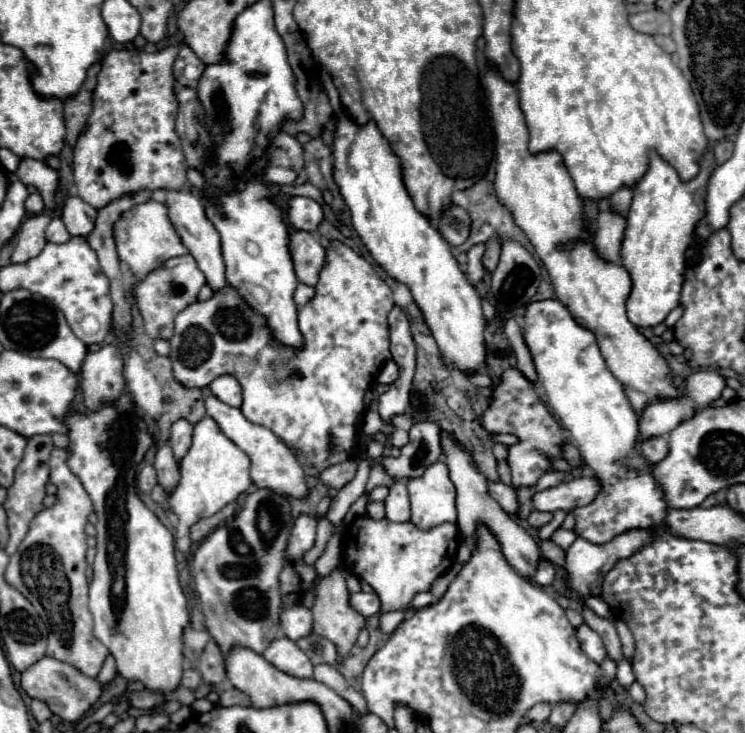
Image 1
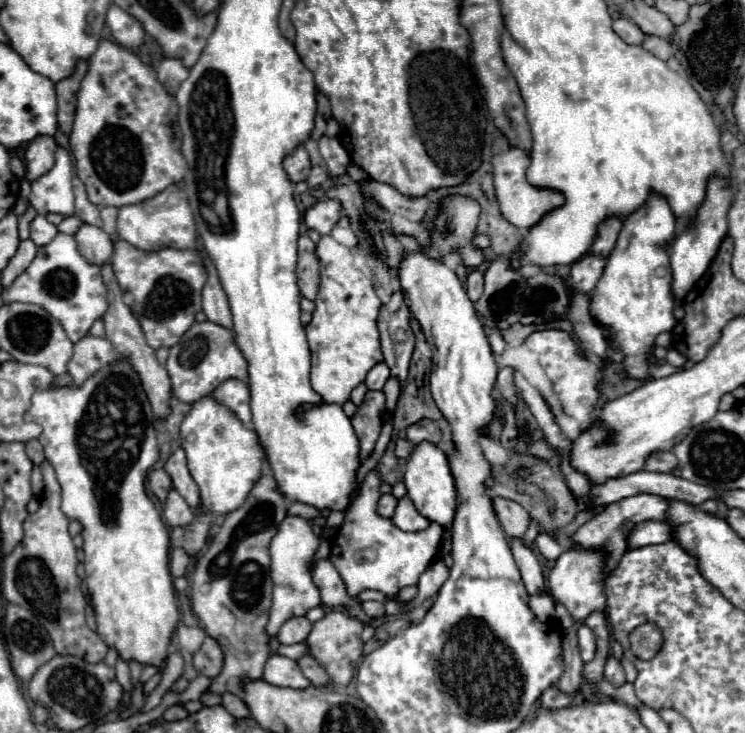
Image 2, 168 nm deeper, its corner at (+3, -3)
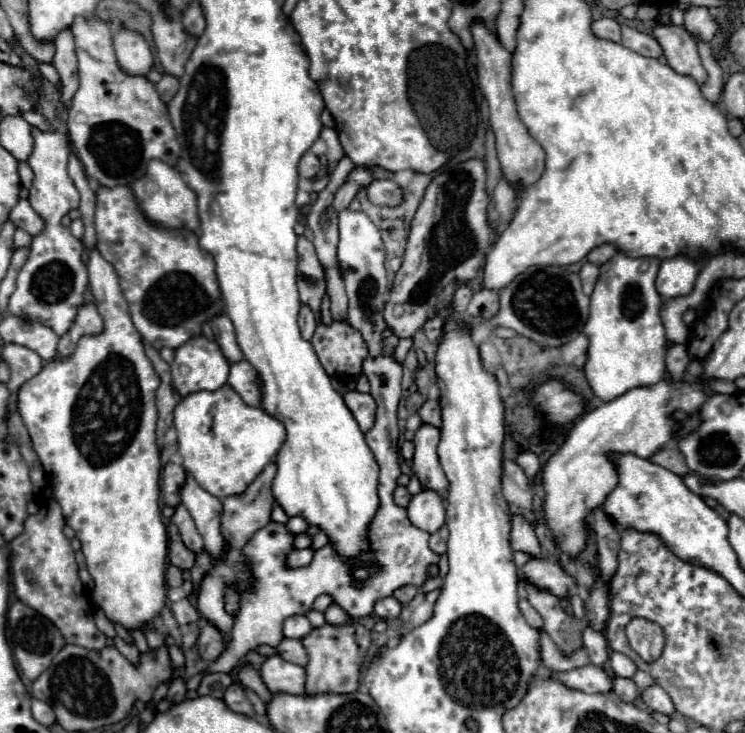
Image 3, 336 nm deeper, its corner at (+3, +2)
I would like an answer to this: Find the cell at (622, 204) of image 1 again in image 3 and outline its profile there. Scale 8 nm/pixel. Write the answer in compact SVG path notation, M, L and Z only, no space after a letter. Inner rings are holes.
M603 243L603 245L599 245L599 247L595 247L589 255L587 255L587 261L591 261L591 263L595 263L595 265L603 265L605 261L609 261L613 255L617 253L617 249L613 247L613 245L609 245L609 243Z

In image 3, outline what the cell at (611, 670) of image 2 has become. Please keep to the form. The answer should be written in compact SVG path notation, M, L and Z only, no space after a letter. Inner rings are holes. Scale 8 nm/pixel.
M613 677L613 691L623 699L623 701L635 701L639 697L639 691L635 683L627 677Z

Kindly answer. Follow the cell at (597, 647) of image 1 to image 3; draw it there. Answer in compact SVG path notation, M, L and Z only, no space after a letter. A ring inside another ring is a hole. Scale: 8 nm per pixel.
M591 627L583 631L583 649L587 651L593 665L603 665L607 661L607 641L603 633L595 633Z

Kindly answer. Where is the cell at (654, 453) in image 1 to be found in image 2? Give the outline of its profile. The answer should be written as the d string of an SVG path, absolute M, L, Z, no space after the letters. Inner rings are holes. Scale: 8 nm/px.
M657 452L657 454L651 454L647 458L645 470L651 470L651 472L671 472L671 470L675 470L675 466L677 466L675 454L671 454L671 452Z

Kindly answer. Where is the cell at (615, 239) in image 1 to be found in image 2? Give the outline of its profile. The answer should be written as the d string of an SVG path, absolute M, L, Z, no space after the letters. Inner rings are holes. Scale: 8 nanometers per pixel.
M585 254L581 260L577 260L571 266L569 280L571 280L575 290L579 290L581 294L589 296L593 292L595 284L599 282L601 274L603 274L603 268L605 268L605 258L593 256L593 254Z

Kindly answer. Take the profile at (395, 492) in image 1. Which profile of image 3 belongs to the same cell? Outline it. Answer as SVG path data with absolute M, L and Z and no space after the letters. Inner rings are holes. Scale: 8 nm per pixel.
M421 491L411 497L407 517L415 527L435 533L445 523L445 501L435 491Z

